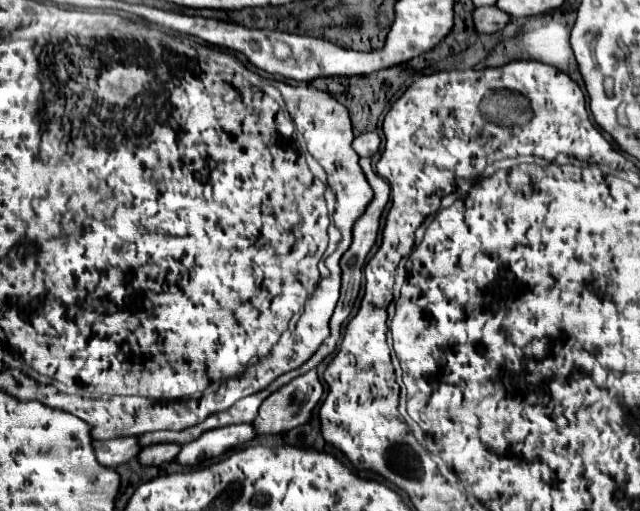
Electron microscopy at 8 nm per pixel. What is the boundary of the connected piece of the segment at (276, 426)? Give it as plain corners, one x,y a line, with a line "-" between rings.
312,369
306,375
292,379
288,385
280,387
276,393
272,393
262,403
262,407
258,411
258,417
254,419
254,427
258,429
258,433
280,433
280,431
290,431
298,425
304,425
310,419
314,407
318,405
322,393
324,393
324,387
318,379
316,369

